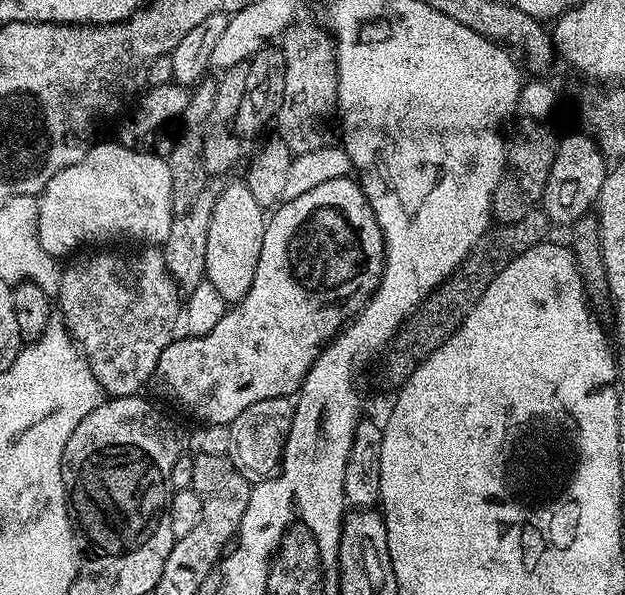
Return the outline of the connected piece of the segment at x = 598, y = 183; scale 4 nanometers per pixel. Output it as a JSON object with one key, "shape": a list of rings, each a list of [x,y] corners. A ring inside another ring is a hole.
{"shape":[[[578,132],[562,137],[557,144],[555,164],[551,164],[551,176],[547,176],[540,200],[550,223],[572,227],[586,217],[594,209],[606,173],[607,159],[588,134]]]}

